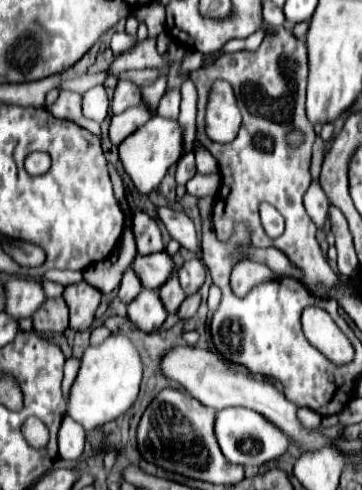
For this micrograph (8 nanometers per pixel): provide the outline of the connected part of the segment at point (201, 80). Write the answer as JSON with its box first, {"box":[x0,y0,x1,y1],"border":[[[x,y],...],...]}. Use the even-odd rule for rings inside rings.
{"box":[189,26,345,292],"border":[[[269,26],[271,36],[263,40],[259,50],[249,52],[233,52],[223,54],[213,64],[203,66],[189,74],[197,88],[197,142],[205,146],[219,162],[219,170],[223,176],[221,194],[217,194],[213,206],[213,228],[221,242],[227,242],[235,224],[243,222],[249,228],[253,246],[273,246],[285,252],[285,256],[301,270],[301,280],[311,292],[319,292],[313,284],[325,284],[325,288],[333,288],[337,282],[345,282],[339,274],[335,274],[327,258],[321,254],[321,248],[315,240],[317,228],[307,216],[303,208],[303,194],[311,184],[311,146],[315,142],[313,124],[309,124],[305,116],[305,84],[307,84],[307,48],[303,40],[297,40],[289,28],[285,26]],[[215,80],[227,80],[237,96],[239,110],[243,114],[243,124],[237,138],[229,144],[215,144],[207,138],[203,130],[207,92]],[[293,128],[305,132],[307,140],[299,150],[289,150],[285,144],[285,134]],[[225,202],[225,206],[223,206]],[[267,202],[275,206],[285,218],[285,232],[277,240],[269,240],[263,232],[259,220],[259,206]]]}

